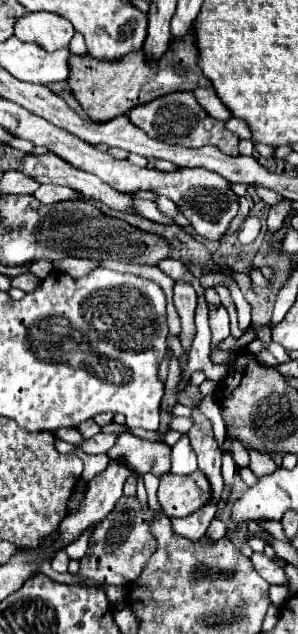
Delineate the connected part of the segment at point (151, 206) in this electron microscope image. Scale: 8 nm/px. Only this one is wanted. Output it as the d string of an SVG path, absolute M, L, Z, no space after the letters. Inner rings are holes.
M142 200L142 202L134 202L132 210L138 212L144 218L150 218L154 222L162 222L162 224L174 224L174 220L170 220L168 216L162 216L160 210L156 210L156 204L152 200Z

